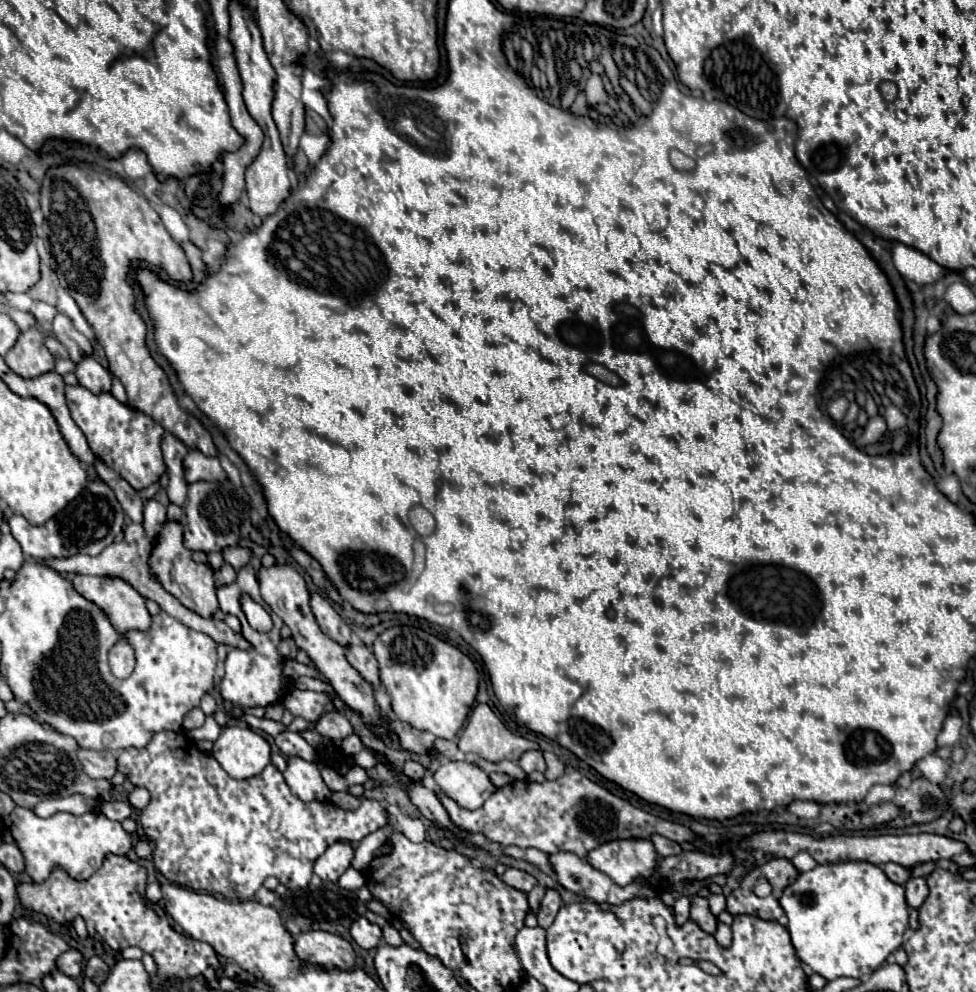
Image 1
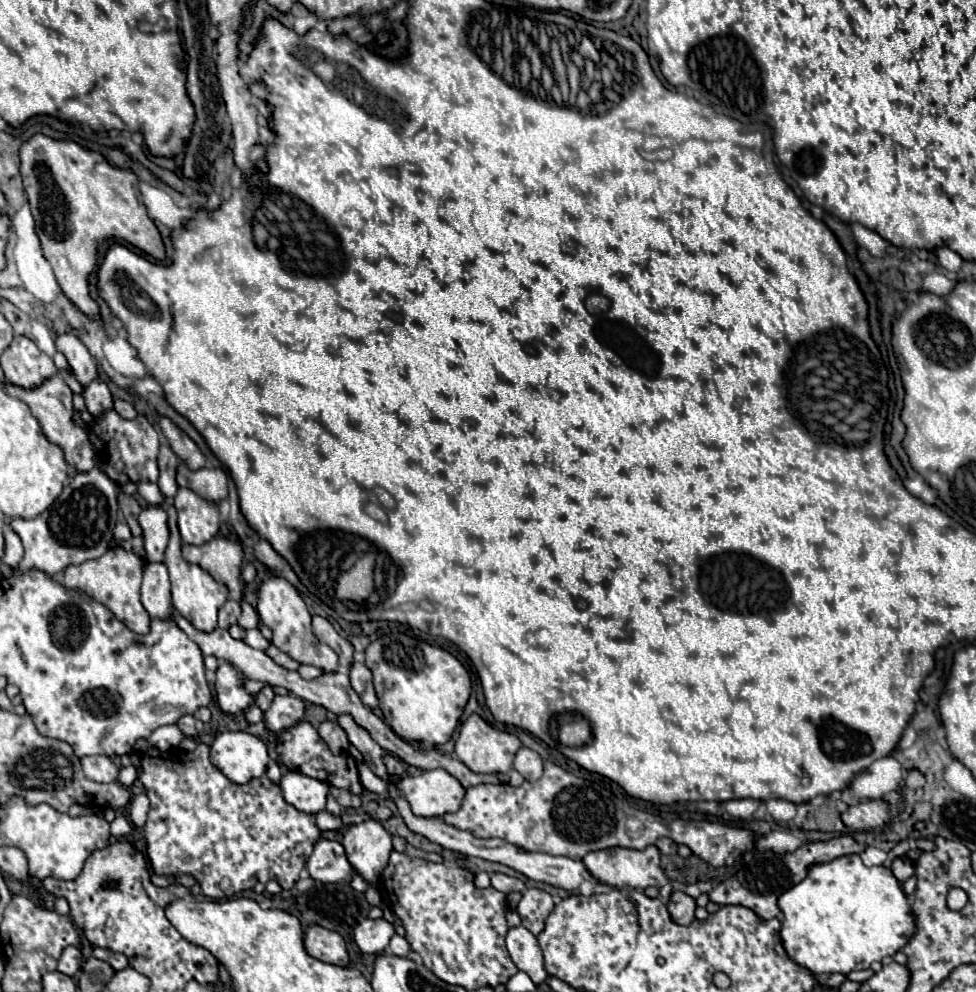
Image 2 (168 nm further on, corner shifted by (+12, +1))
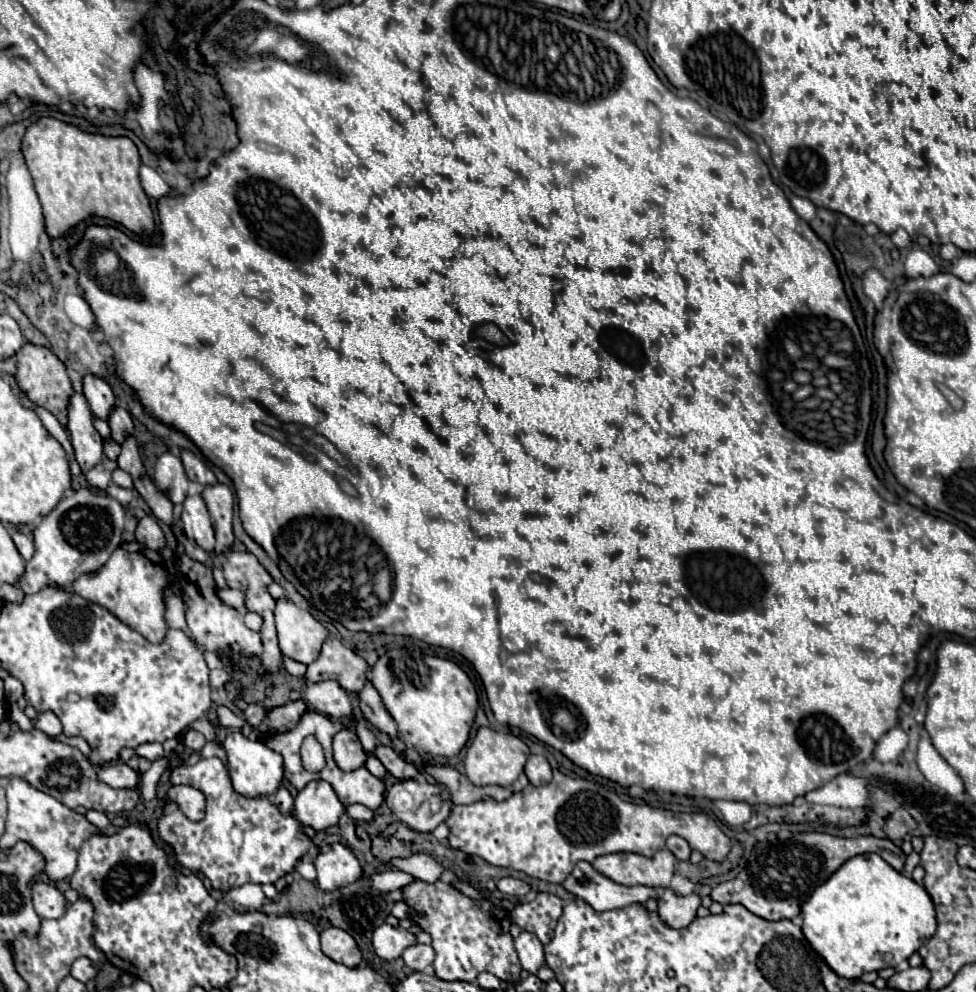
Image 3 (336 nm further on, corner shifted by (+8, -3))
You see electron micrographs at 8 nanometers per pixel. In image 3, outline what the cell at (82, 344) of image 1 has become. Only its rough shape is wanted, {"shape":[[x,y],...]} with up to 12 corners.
{"shape":[[85,376],[83,394],[93,416],[107,420],[115,394],[105,380]]}

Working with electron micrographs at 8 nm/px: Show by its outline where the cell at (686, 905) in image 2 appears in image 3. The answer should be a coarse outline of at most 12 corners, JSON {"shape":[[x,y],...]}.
{"shape":[[665,888],[657,914],[669,928],[685,928],[701,906],[697,894]]}

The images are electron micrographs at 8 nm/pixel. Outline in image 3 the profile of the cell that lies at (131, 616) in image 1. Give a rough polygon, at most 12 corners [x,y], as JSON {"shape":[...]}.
{"shape":[[123,542],[73,590],[151,644],[167,634],[163,556]]}

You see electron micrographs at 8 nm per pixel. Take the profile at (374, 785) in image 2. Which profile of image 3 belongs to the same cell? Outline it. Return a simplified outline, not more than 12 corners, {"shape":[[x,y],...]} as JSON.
{"shape":[[427,780],[393,784],[385,802],[427,834],[451,814],[451,794]]}

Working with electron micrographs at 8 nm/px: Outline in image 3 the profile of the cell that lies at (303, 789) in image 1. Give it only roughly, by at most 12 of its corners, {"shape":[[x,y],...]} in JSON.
{"shape":[[325,780],[295,798],[295,816],[317,832],[335,826],[345,806]]}

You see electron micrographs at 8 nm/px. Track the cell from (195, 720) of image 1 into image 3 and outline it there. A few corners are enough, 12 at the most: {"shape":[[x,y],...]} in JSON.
{"shape":[[189,730],[183,742],[191,752],[199,752],[205,744],[201,732]]}

